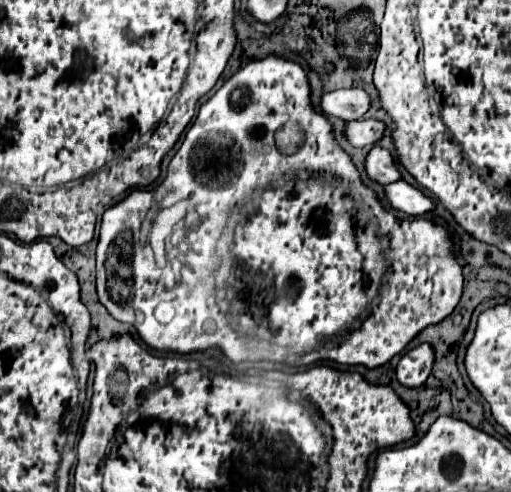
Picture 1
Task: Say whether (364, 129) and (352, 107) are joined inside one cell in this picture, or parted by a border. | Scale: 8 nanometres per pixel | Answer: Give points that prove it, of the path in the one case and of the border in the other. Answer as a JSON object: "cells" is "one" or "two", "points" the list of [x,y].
{"cells":"two","points":[[346,123],[352,122],[353,120],[362,120],[367,117]]}

